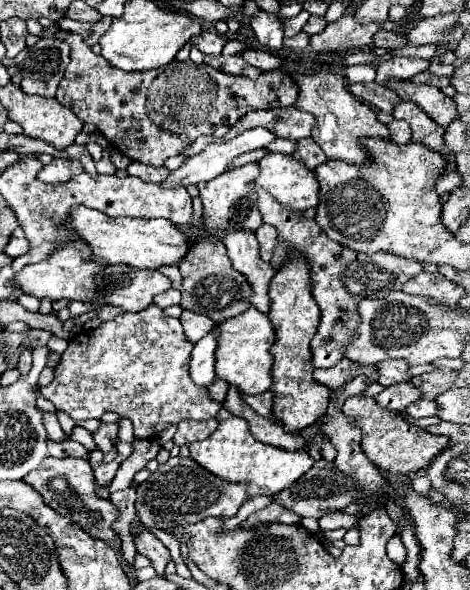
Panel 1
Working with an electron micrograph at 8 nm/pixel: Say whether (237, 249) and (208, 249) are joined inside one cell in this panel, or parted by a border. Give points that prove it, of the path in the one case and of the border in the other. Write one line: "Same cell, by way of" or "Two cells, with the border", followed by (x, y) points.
Two cells, with the border (223, 243), (226, 246), (231, 266), (236, 271), (242, 273), (242, 275), (245, 275), (249, 281), (251, 289), (249, 304), (251, 306)

